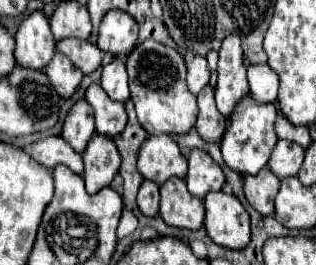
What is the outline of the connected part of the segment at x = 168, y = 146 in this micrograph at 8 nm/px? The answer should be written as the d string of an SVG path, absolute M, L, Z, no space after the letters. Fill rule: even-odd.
M152 135L138 149L138 171L144 179L162 185L170 177L186 177L188 161L170 135Z

